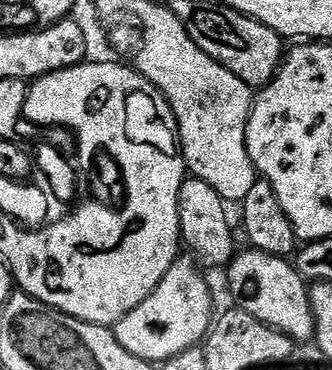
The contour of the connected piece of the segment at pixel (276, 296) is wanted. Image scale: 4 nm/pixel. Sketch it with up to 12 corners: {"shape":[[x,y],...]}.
{"shape":[[251,247],[226,266],[235,304],[311,342],[310,289],[291,260]]}

